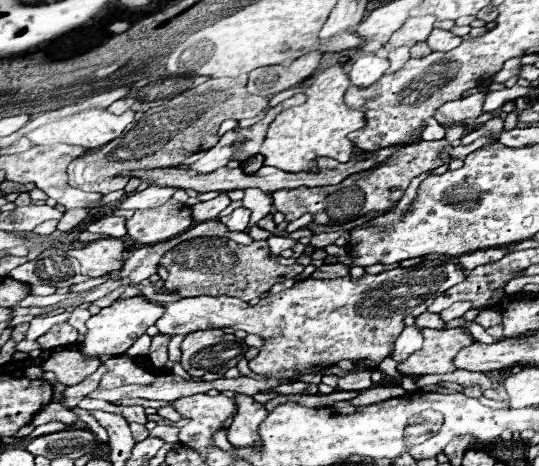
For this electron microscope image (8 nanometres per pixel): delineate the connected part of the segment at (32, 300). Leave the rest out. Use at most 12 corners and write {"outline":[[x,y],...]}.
{"outline":[[69,292],[49,296],[29,294],[19,303],[22,307],[46,307],[60,303],[69,297],[81,295]]}

